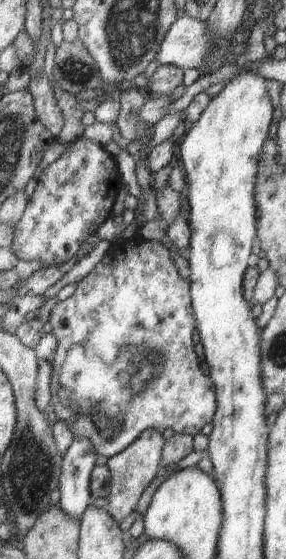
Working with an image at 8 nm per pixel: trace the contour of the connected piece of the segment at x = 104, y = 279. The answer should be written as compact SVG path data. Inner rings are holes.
M137 236L114 241L103 260L93 267L93 272L90 272L85 278L81 279L81 282L77 283L75 293L68 299L55 304L49 316L49 322L52 326L52 335L58 342L55 360L53 359L53 368L57 370L59 364L63 362L63 366L59 368L59 382L61 382L61 388L65 388L63 398L71 404L73 412L69 412L61 402L55 402L55 392L53 392L51 408L56 412L58 420L62 420L69 426L72 438L75 438L75 440L77 438L87 438L97 455L103 454L105 458L111 458L119 454L129 444L133 444L147 428L153 428L157 432L171 428L175 433L189 434L194 437L201 432L202 426L212 422L215 410L217 410L216 390L209 375L203 374L201 368L199 368L201 360L195 353L193 332L195 332L197 321L192 307L190 283L179 275L179 270L177 270L175 262L163 243L157 240L144 240Z

